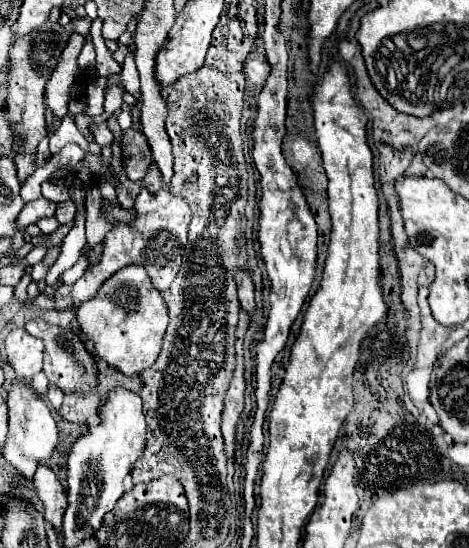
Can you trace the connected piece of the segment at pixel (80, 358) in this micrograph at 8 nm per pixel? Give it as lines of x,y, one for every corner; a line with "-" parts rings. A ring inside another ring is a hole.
31,320
31,322
25,324
25,330
45,342
43,372
49,378
51,386
59,388
65,394
79,394
79,396
85,396
85,394
97,390
97,386
99,386
99,382
97,382
97,366
95,366
97,362
87,352
85,342
81,340
81,336
77,332
61,328
61,326
47,324
45,320

